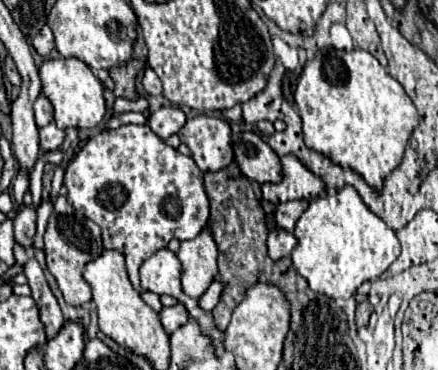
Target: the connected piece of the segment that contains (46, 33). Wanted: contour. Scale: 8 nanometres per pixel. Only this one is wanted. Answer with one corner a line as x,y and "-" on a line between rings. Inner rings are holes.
44,26
34,38
32,38
32,46
38,50
40,56
48,56
52,50
54,50
54,36
52,36
52,30
48,26

